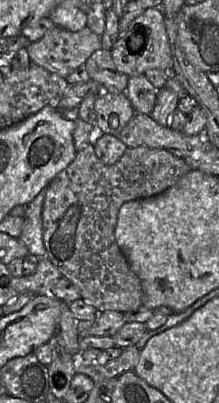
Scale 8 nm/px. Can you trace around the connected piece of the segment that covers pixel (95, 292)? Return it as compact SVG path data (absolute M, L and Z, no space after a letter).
M88 143L76 153L75 159L51 180L42 206L46 258L59 270L62 277L80 289L84 302L94 306L99 312L125 313L142 305L141 281L130 269L126 257L115 241L119 209L125 202L152 197L166 191L191 170L183 158L178 158L164 149L149 147L127 147L116 163L105 165L97 158L94 145Z

